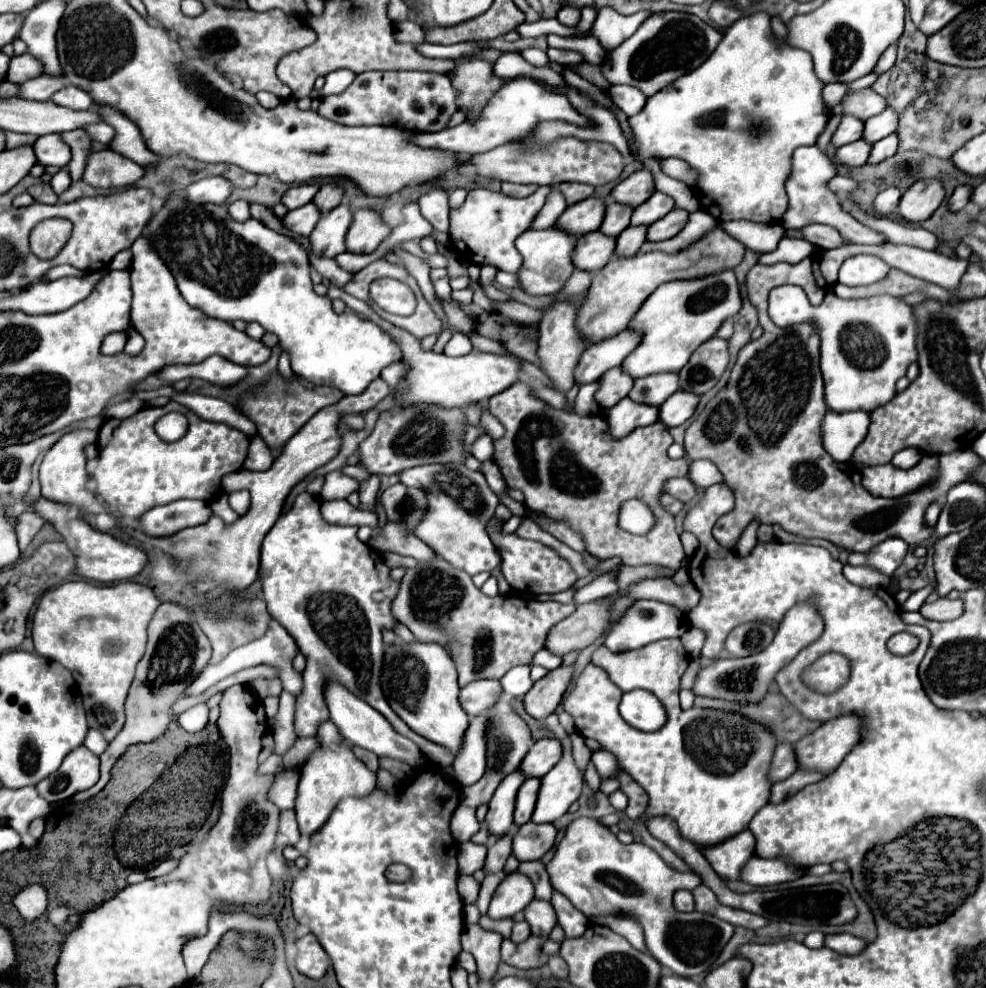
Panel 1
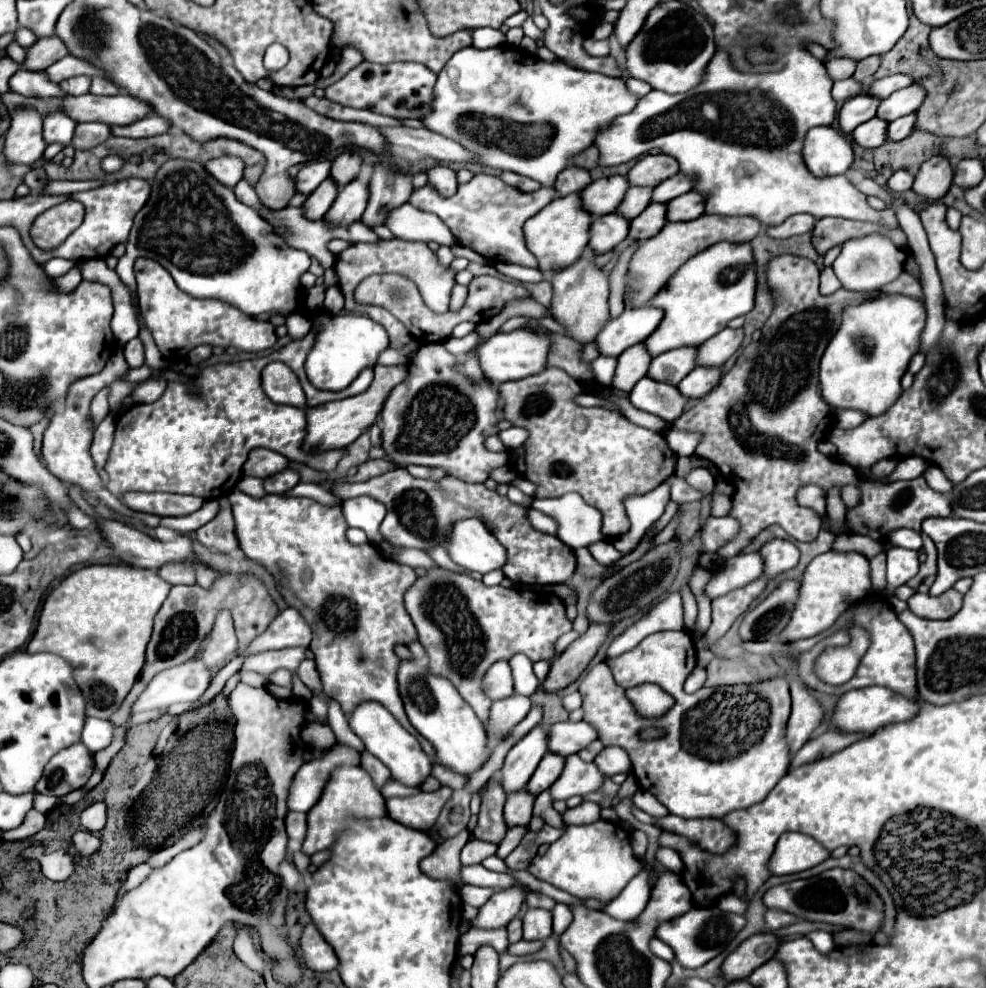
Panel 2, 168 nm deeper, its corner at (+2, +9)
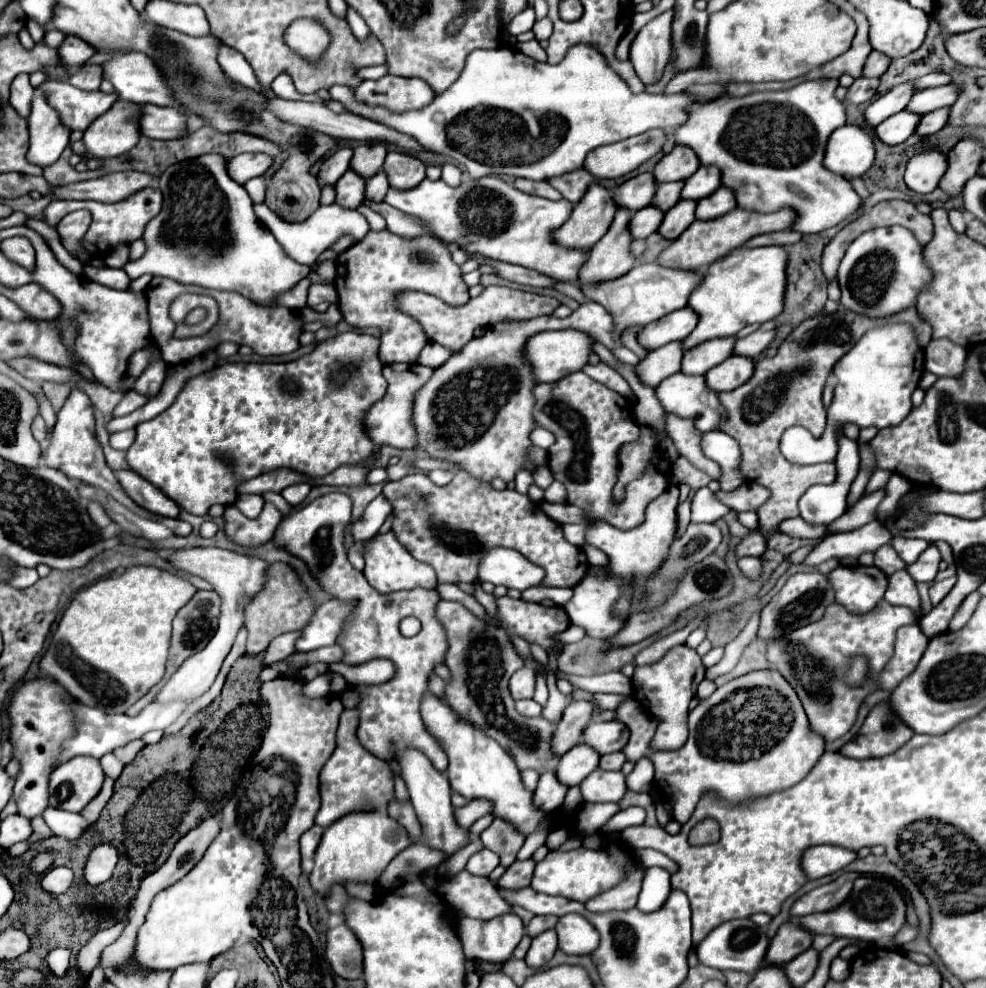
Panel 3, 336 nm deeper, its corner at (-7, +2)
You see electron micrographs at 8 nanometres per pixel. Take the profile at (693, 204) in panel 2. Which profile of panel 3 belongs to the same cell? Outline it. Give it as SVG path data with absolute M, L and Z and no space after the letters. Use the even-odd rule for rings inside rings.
M719 187L713 195L705 197L699 201L697 205L697 219L717 219L725 213L729 213L731 209L737 207L737 201L735 201L735 191L729 189L729 187Z

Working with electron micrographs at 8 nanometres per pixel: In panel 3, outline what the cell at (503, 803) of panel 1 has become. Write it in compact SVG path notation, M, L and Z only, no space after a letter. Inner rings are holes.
M571 701L571 705L563 711L563 719L553 737L553 751L557 755L567 753L571 747L581 743L583 731L593 719L593 711L595 703L591 701Z

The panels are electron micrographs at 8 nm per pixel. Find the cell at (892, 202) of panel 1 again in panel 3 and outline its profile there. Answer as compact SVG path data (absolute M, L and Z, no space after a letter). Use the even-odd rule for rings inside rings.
M939 149L917 153L907 163L905 183L915 193L931 193L937 189L939 179L945 175L947 167L947 155Z

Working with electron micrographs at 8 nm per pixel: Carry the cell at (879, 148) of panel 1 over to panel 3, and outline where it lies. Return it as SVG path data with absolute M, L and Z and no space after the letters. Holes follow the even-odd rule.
M949 107L935 109L927 115L923 115L923 121L919 123L917 135L933 135L933 133L941 131L947 125L947 119L949 119Z

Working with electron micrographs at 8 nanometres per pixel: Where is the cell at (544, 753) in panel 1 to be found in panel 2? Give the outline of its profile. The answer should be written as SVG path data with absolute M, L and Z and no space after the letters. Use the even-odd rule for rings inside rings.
M558 722L548 726L548 752L560 756L574 754L596 738L596 730L586 722Z

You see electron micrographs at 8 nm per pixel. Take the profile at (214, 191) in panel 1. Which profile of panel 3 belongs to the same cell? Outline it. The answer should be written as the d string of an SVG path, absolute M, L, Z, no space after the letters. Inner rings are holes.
M241 153L229 161L229 173L235 177L235 181L249 181L251 177L263 175L273 165L271 155L267 153Z

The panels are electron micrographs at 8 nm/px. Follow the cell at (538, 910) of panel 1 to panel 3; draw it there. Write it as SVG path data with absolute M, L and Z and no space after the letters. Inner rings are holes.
M553 929L543 931L539 937L533 939L533 943L525 955L525 963L533 969L541 969L551 961L555 951L557 951L557 933Z

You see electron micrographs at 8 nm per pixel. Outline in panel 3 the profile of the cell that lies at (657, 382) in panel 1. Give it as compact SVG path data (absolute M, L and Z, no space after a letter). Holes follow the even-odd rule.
M721 337L721 339L713 339L713 341L703 341L701 345L687 349L681 371L705 375L711 367L715 367L715 365L723 363L727 357L731 357L735 341L737 341L737 337Z

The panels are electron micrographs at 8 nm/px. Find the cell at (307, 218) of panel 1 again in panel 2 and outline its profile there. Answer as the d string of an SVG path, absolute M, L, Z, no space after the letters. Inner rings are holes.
M326 178L326 180L306 198L306 202L302 204L304 216L306 216L308 220L320 220L320 218L326 214L326 210L330 208L330 204L334 202L336 196L338 196L338 186L336 186L330 178Z

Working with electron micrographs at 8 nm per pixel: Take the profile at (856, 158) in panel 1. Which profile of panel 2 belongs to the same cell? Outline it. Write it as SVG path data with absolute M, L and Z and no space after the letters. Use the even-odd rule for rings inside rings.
M872 118L864 124L860 124L852 132L852 140L854 140L854 144L858 144L862 148L878 148L886 140L886 126L888 126L888 122L884 122L880 118Z

